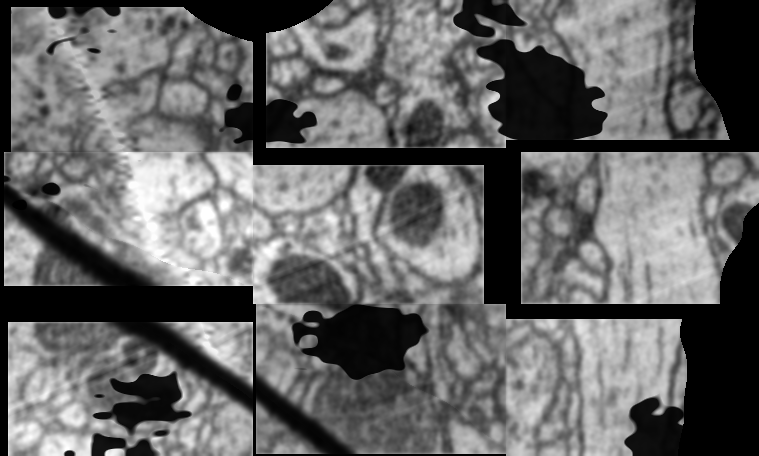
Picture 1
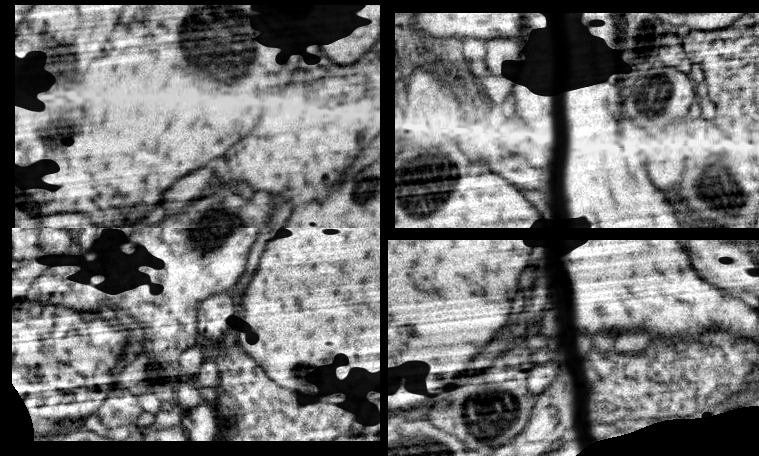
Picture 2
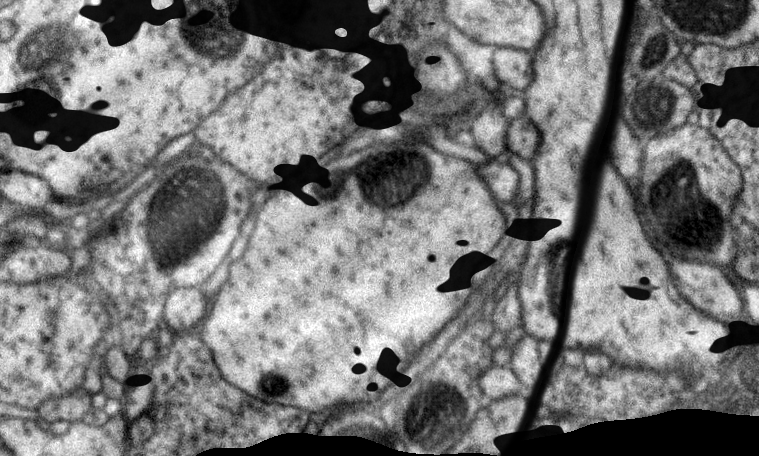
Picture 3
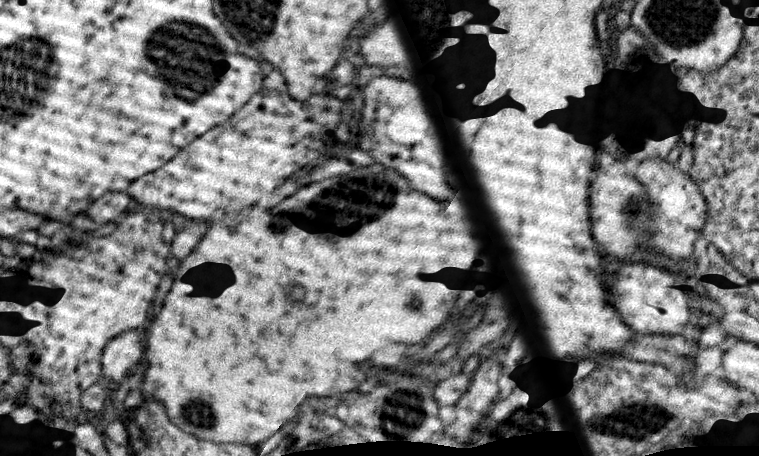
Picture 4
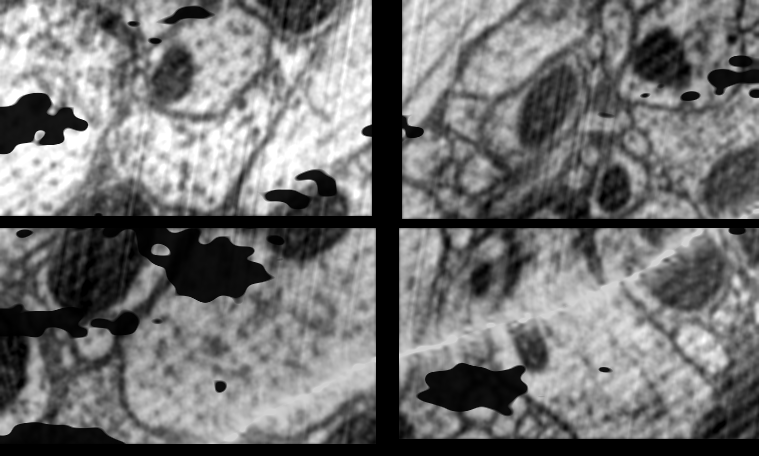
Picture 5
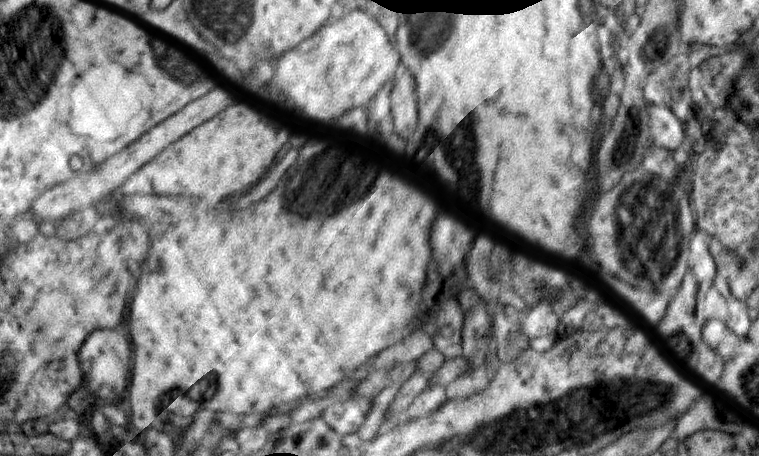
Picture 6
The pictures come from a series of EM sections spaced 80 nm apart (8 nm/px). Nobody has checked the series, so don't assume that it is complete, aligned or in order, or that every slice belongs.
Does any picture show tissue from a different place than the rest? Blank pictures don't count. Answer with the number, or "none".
1

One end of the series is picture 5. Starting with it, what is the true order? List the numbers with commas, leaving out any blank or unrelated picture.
5, 3, 2, 4, 6

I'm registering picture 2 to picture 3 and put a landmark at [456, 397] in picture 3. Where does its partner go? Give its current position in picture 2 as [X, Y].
[516, 396]

